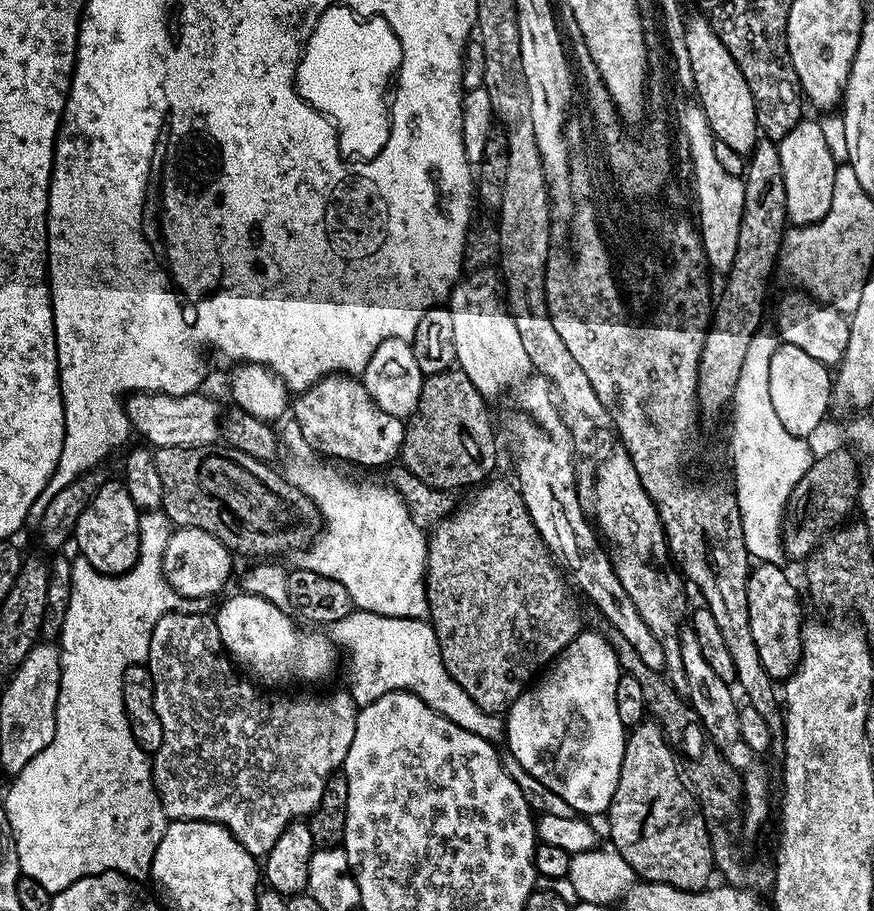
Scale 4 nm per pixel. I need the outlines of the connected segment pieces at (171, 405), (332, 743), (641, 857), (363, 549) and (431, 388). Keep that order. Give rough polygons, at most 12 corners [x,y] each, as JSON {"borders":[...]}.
{"borders":[[[199,391],[134,392],[128,423],[153,449],[207,448],[222,408]],[[167,612],[146,667],[169,821],[251,856],[311,816],[351,691],[264,696],[215,623]],[[659,724],[627,733],[606,809],[641,881],[714,876],[710,834]],[[279,421],[287,483],[324,529],[295,567],[359,611],[425,619],[428,536],[387,483],[351,480]],[[459,368],[425,377],[401,465],[454,492],[489,479],[498,444]]]}

